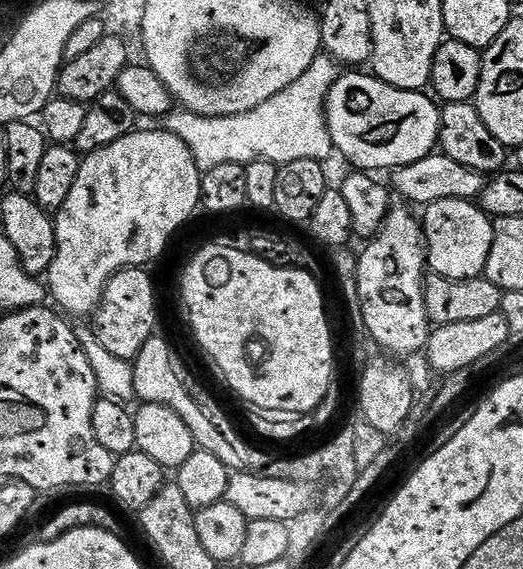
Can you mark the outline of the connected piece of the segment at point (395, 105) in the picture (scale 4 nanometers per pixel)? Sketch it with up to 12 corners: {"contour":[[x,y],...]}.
{"contour":[[376,73],[330,86],[330,134],[356,171],[434,153],[440,107]]}

